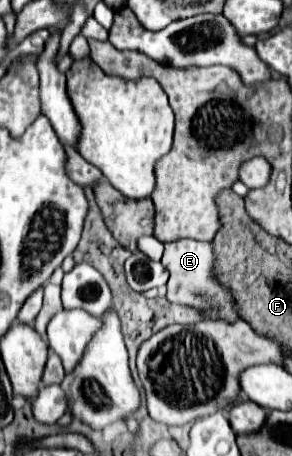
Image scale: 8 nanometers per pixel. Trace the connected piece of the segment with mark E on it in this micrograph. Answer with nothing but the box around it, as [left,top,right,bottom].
[161,239,237,323]

